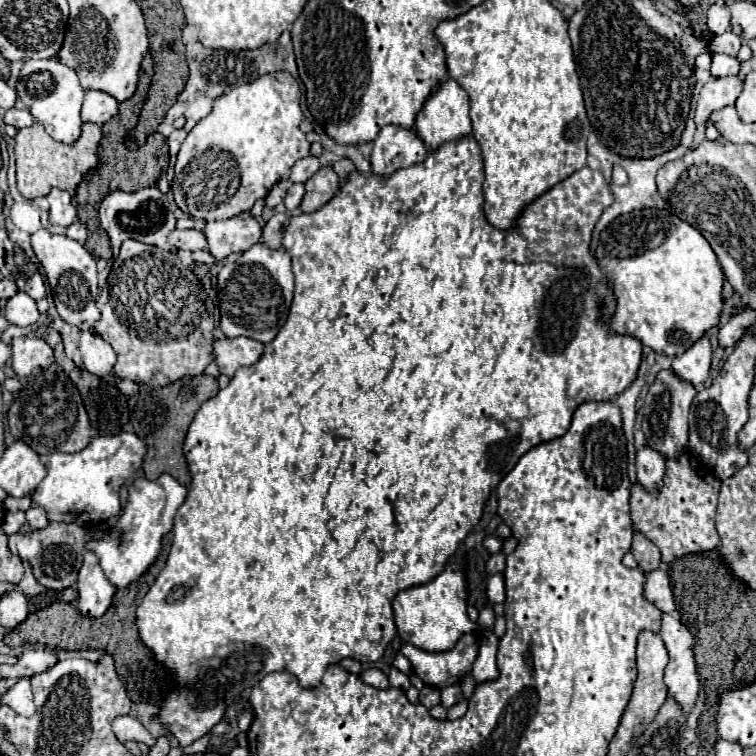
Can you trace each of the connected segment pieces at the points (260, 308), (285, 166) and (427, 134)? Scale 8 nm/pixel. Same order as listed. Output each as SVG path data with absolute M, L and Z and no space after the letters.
M258 243L244 251L238 261L226 263L218 273L220 329L226 337L250 337L270 343L286 323L292 305L294 275L290 271L290 255L284 249L270 249Z
M288 71L266 73L252 83L238 85L216 99L210 115L200 119L184 139L176 161L172 189L180 187L184 191L188 213L194 219L218 221L230 219L242 211L250 211L258 199L266 199L278 181L290 177L290 171L298 159L310 155L310 143L300 131L300 123L304 121L300 99L300 83Z
M452 77L438 83L438 87L428 95L424 107L420 109L416 123L414 123L414 129L420 135L420 139L424 139L424 143L428 143L430 149L436 149L444 141L454 141L454 139L468 135L472 131L468 93Z

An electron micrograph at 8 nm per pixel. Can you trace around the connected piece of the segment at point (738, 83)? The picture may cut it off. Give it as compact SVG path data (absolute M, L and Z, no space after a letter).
M738 75L732 77L710 77L710 81L702 87L698 107L696 107L696 123L704 123L712 111L734 105L742 91L742 79Z

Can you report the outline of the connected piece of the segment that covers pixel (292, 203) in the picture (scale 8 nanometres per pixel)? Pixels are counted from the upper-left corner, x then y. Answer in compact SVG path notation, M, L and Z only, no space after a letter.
M292 185L288 189L288 195L284 199L284 205L286 205L288 211L294 211L296 207L300 207L302 199L304 199L304 185Z

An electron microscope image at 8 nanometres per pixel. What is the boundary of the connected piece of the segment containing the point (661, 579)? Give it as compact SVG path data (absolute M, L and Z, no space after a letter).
M660 569L648 573L646 585L644 585L644 597L650 603L654 603L662 613L672 613L676 609L672 587L670 587L670 579Z

